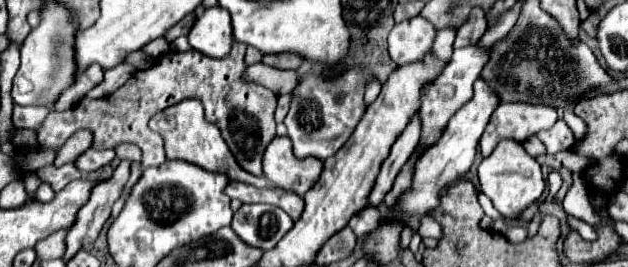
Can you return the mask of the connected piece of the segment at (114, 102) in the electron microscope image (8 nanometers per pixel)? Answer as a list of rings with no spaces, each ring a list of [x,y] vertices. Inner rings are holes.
[[[239,42],[233,44],[229,56],[215,60],[205,54],[189,52],[167,52],[163,54],[149,70],[135,72],[119,90],[101,100],[83,98],[73,110],[51,112],[37,132],[37,142],[41,146],[53,146],[55,150],[65,144],[65,140],[79,128],[93,132],[93,148],[115,148],[121,142],[129,142],[141,148],[145,154],[145,168],[159,166],[165,160],[163,138],[149,128],[151,116],[165,110],[171,104],[177,104],[185,98],[199,98],[205,106],[205,118],[219,126],[223,140],[227,142],[237,164],[253,174],[263,176],[261,158],[267,144],[275,138],[275,120],[273,112],[277,106],[277,96],[257,84],[243,82],[243,72],[247,64],[243,62],[245,48]],[[231,112],[233,112],[233,134],[231,134]]]

